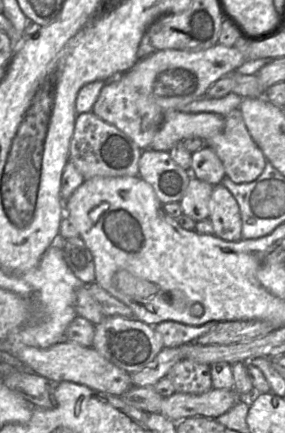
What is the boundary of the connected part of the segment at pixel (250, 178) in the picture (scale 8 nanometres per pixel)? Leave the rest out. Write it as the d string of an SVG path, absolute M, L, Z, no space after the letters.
M239 108L224 116L224 128L205 141L221 160L225 178L236 184L251 183L264 171L267 160L251 138Z

